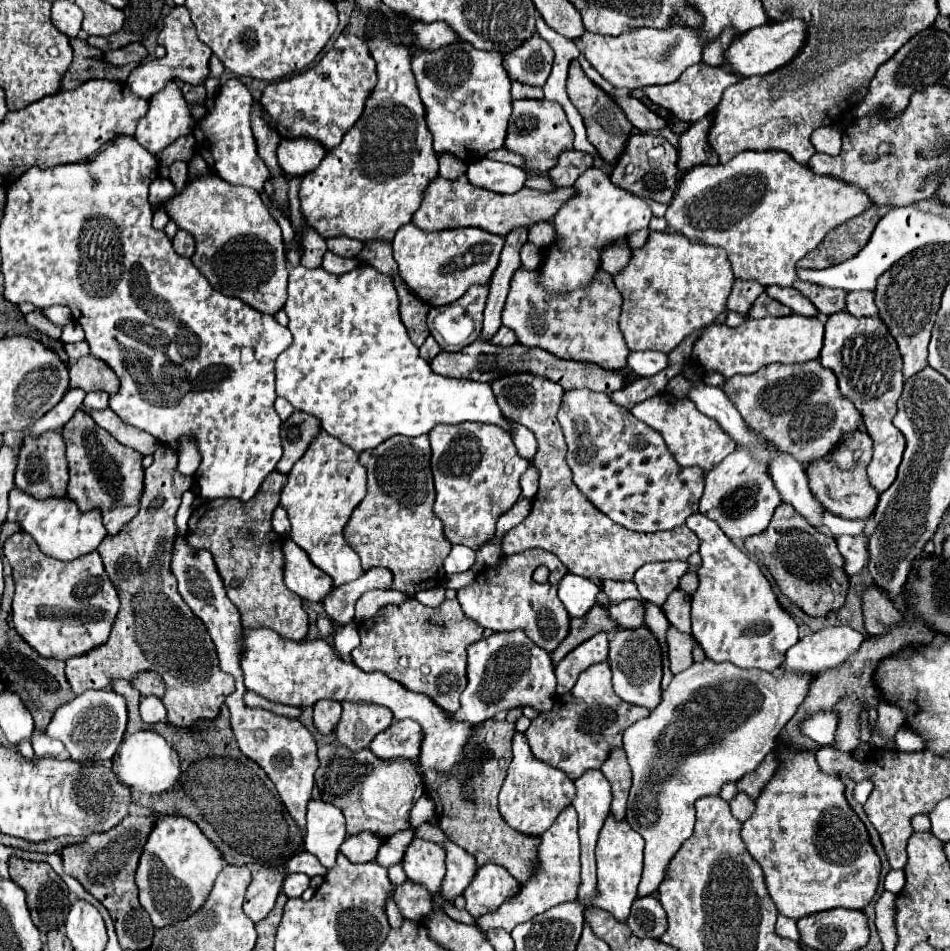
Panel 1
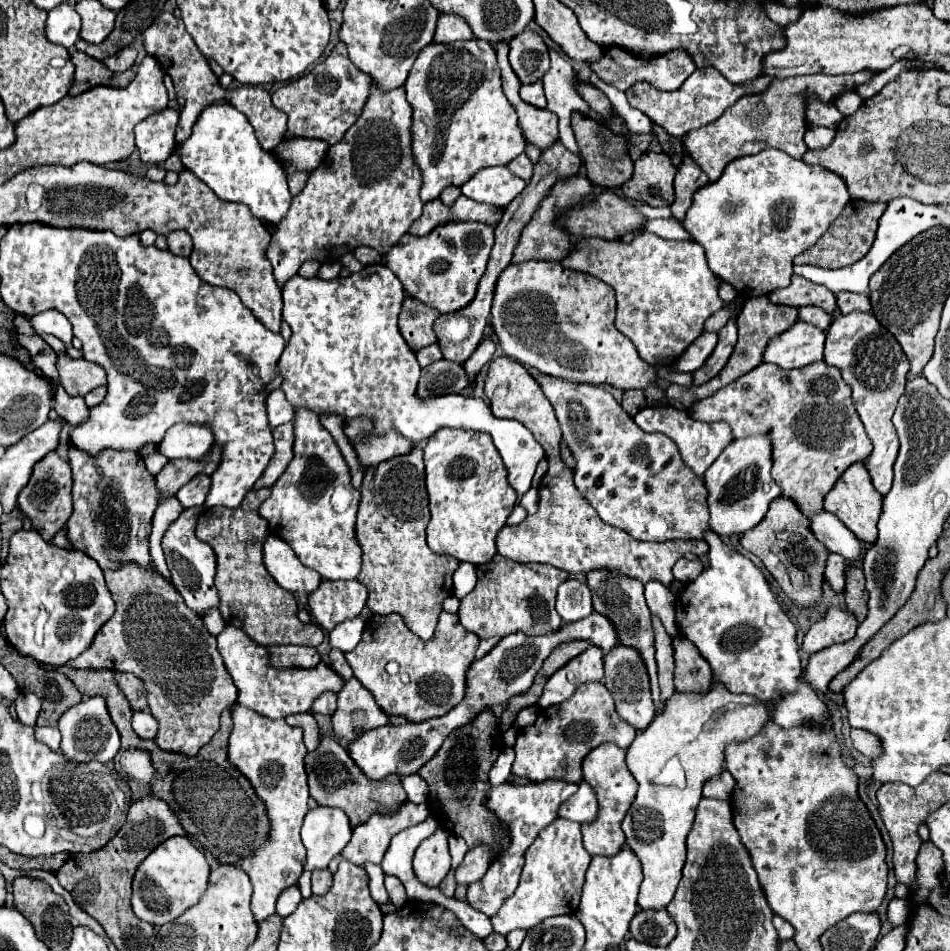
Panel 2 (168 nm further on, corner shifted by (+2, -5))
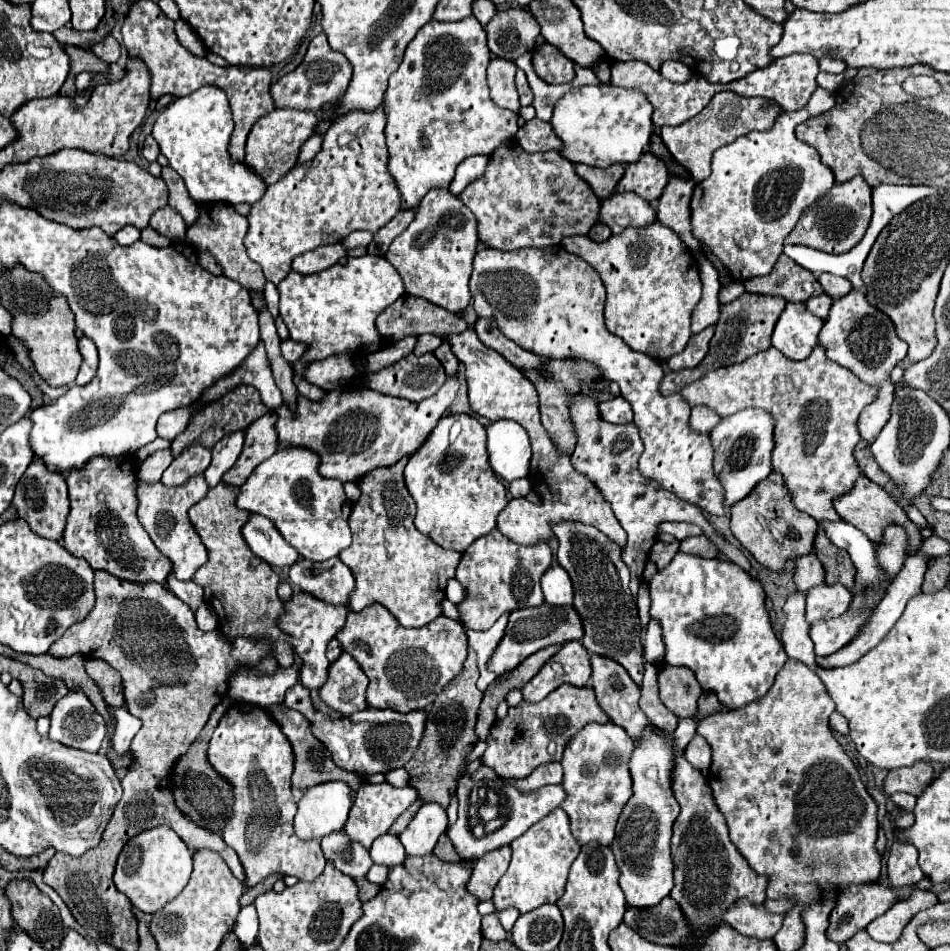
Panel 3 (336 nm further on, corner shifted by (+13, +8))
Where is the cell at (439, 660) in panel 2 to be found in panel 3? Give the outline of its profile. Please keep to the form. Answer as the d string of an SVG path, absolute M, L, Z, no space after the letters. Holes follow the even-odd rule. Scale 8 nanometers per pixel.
M369 605L359 613L349 611L347 623L337 639L343 651L351 653L369 677L369 707L393 709L397 713L427 709L443 687L461 671L467 657L467 635L461 623L441 615L425 627L405 629L381 605Z

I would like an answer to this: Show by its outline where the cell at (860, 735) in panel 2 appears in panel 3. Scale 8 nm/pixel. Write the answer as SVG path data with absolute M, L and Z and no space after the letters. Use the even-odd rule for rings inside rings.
M837 711L831 713L831 717L829 717L829 727L831 727L835 733L839 733L839 735L849 735L847 719L845 719L841 713L837 713Z

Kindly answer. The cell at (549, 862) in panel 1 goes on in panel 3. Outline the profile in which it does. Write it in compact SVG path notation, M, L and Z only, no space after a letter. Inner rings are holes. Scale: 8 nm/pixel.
M555 809L547 817L531 825L531 829L525 831L521 837L513 839L511 849L513 859L495 887L493 901L497 911L505 907L517 907L521 913L527 913L545 903L555 903L563 895L569 867L577 859L581 845L577 843L577 839L573 839L569 817L565 815L565 811Z

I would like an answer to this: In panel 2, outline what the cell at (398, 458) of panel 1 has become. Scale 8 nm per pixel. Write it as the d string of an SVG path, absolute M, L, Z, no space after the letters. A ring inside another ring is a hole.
M414 446L404 456L366 468L360 492L356 538L362 548L362 570L358 580L368 590L366 606L374 614L402 614L408 628L428 640L442 612L442 600L452 596L452 572L458 560L436 554L426 544L430 510L422 448Z

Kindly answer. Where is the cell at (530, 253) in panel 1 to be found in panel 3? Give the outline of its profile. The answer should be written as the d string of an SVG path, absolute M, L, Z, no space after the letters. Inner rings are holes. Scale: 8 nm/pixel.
M507 139L489 157L487 169L481 177L471 181L459 197L475 215L479 241L491 249L513 251L521 247L549 247L559 245L561 239L571 235L587 235L593 225L599 223L601 201L591 187L575 173L573 163L561 159L557 151L527 153L517 139Z

